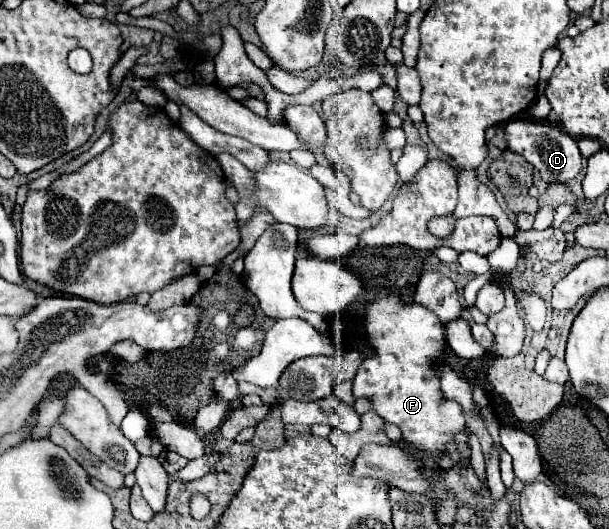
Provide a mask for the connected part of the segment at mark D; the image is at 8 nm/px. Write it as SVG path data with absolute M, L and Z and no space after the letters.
M509 121L505 127L505 137L507 137L507 147L519 155L523 155L527 159L527 163L531 163L539 177L545 183L551 185L565 185L567 181L575 179L581 171L581 163L583 157L577 149L577 141L569 135L565 135L559 127L549 125L549 123L541 123L541 121Z

